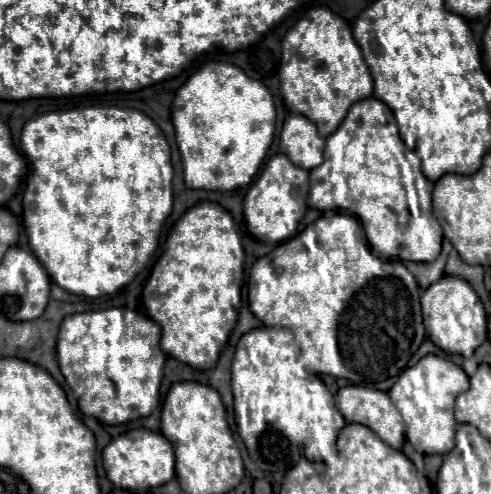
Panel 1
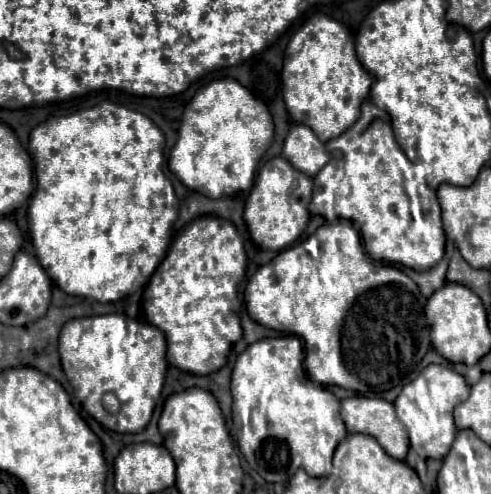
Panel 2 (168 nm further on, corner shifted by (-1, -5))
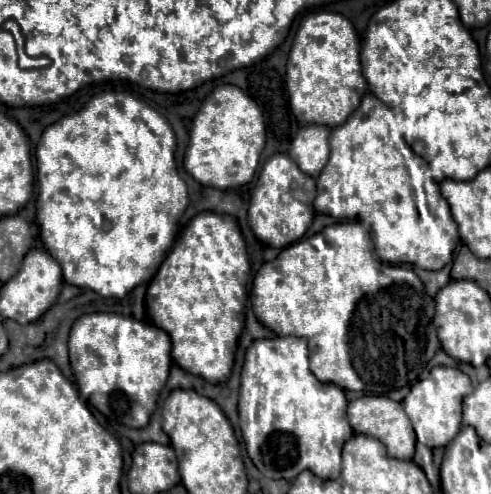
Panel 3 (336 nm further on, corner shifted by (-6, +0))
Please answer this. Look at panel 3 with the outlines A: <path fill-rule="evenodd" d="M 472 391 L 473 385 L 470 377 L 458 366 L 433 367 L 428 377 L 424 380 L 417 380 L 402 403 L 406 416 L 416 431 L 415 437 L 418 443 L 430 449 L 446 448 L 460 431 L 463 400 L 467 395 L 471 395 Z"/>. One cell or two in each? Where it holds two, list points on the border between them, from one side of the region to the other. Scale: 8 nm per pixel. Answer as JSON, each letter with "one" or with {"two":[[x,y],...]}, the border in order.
{"A":"one"}

